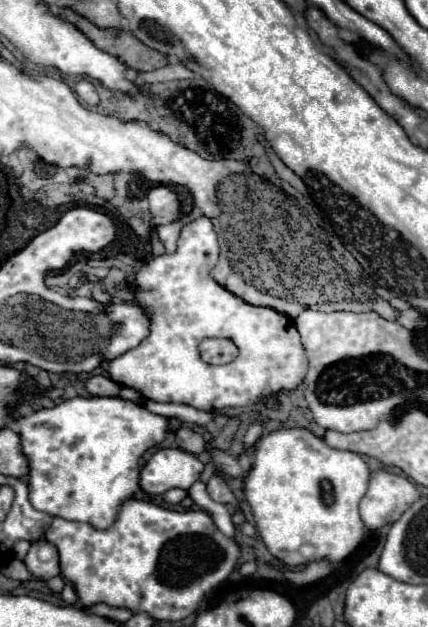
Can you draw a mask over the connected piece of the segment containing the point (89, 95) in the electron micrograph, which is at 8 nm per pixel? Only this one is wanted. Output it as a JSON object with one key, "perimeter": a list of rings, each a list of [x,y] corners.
{"perimeter":[[[81,79],[81,81],[77,81],[77,95],[89,105],[89,107],[95,107],[97,103],[99,103],[99,95],[97,95],[97,89],[95,89],[95,85],[91,83],[91,81],[87,81],[87,79]]]}

